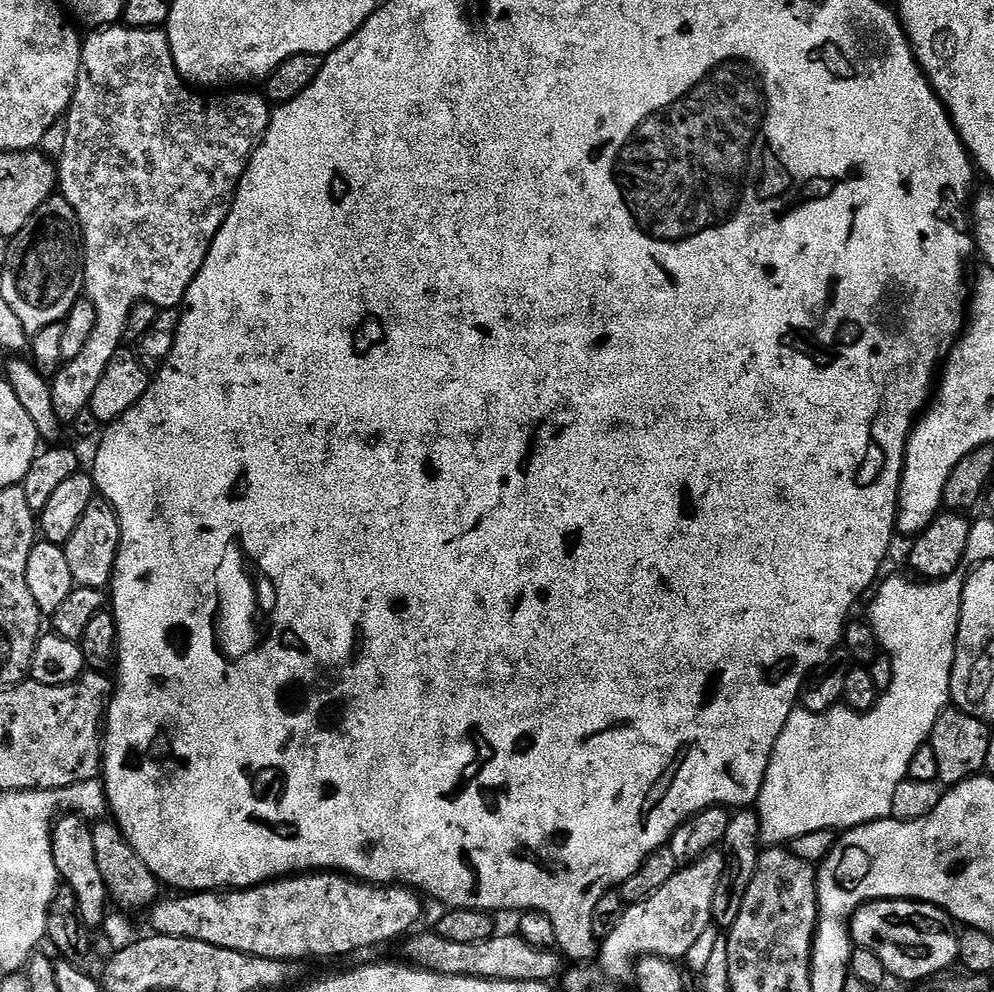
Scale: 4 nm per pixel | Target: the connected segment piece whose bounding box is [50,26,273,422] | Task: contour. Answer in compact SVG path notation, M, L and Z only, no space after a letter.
M109 26L91 33L92 37L83 41L80 50L80 73L76 83L76 92L72 96L72 105L66 113L66 146L58 158L58 192L80 217L82 233L82 251L84 253L84 292L87 300L96 307L94 330L82 346L82 350L74 359L67 361L55 376L51 377L54 412L61 422L71 422L79 413L91 405L94 389L106 366L110 366L110 358L121 351L123 340L126 340L128 319L135 304L154 304L160 310L176 310L184 303L184 295L194 282L194 278L202 270L206 254L218 234L218 230L226 222L232 209L236 192L240 188L240 179L248 168L248 161L256 151L257 144L264 139L268 123L272 120L273 109L269 101L256 90L232 90L227 94L201 94L193 90L178 74L174 66L174 58L170 50L168 33L154 28L130 28L127 26Z

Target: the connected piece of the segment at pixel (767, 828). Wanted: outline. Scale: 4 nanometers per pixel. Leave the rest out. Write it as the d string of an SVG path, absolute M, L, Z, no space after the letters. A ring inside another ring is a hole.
M956 571L948 577L942 577L940 580L928 580L921 582L919 579L907 580L904 576L892 576L889 580L881 579L878 587L875 589L876 597L872 600L872 605L868 608L867 619L872 625L874 634L878 638L881 649L892 660L892 669L894 678L890 686L881 692L880 700L873 706L869 712L853 712L847 706L837 706L831 708L829 712L807 712L804 708L797 707L796 711L786 718L786 726L782 726L782 734L774 742L774 750L770 754L770 766L766 770L766 778L760 798L758 801L758 811L760 814L760 839L768 846L784 846L794 838L802 834L811 834L814 830L830 828L833 830L847 830L857 828L863 824L869 824L875 820L887 820L892 815L894 806L894 790L908 779L908 767L912 757L913 748L919 748L921 743L931 737L934 730L934 722L944 712L946 701L951 697L950 678L952 677L952 657L954 655L954 638L958 634L960 625L960 611L962 610L962 594L964 593L964 581L966 579L963 571Z

